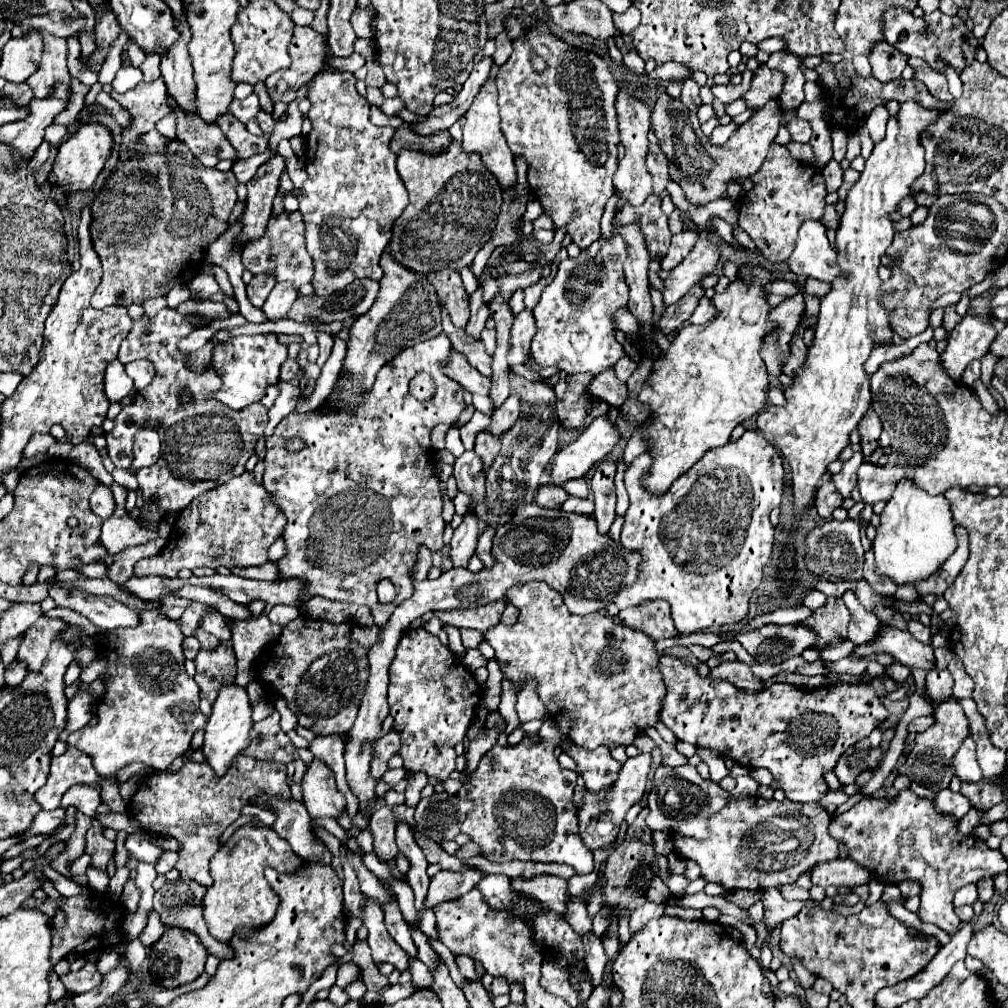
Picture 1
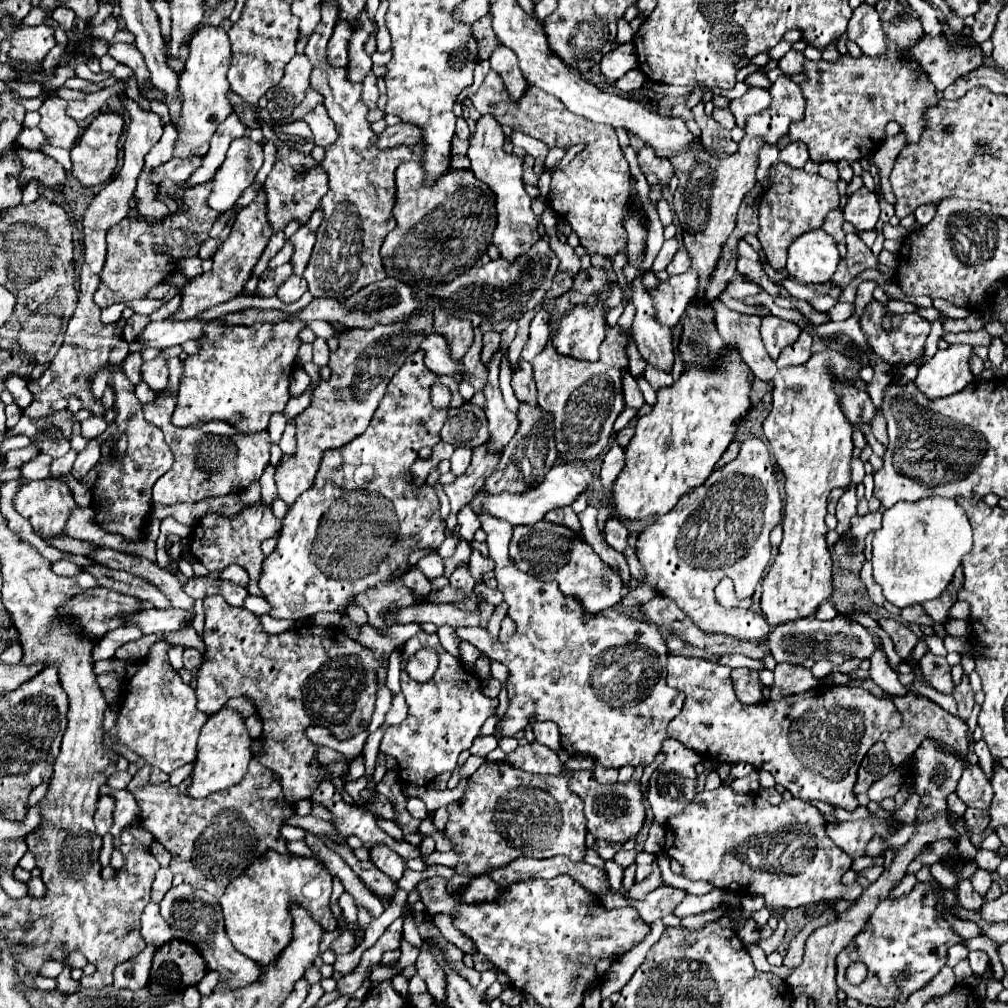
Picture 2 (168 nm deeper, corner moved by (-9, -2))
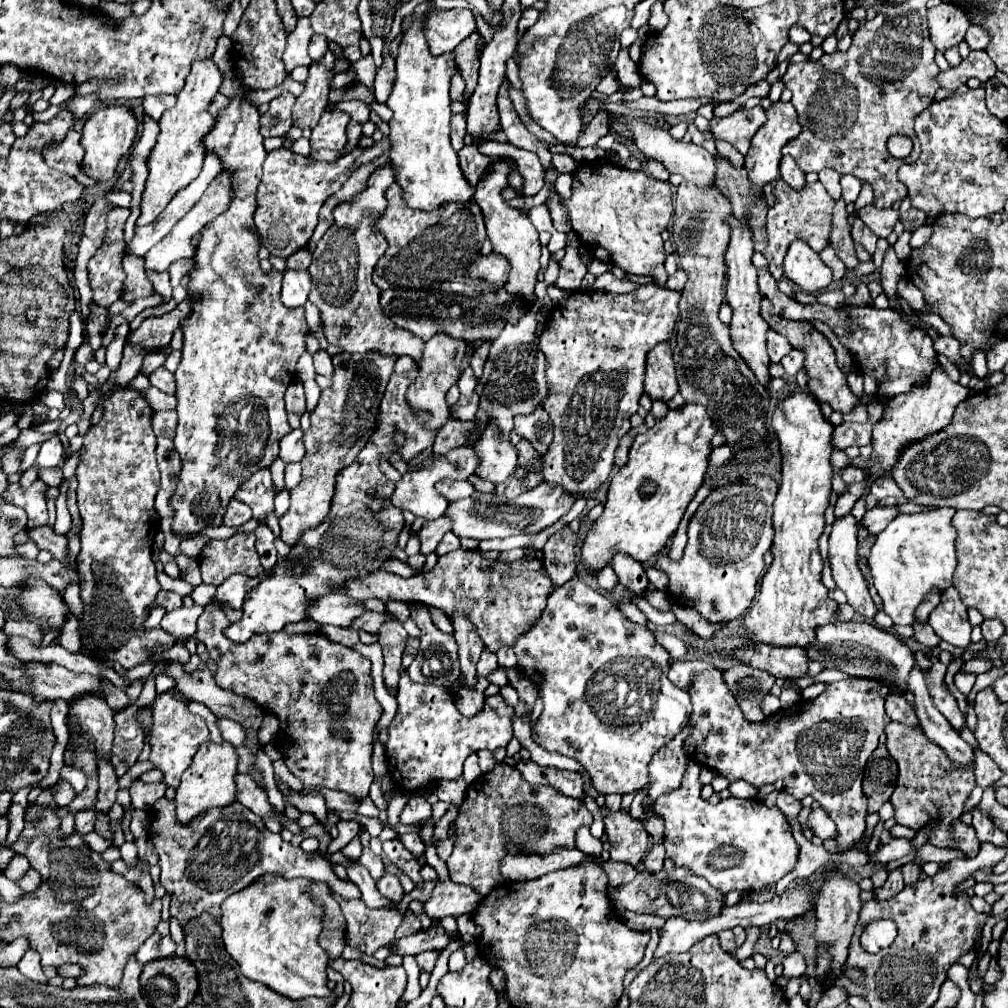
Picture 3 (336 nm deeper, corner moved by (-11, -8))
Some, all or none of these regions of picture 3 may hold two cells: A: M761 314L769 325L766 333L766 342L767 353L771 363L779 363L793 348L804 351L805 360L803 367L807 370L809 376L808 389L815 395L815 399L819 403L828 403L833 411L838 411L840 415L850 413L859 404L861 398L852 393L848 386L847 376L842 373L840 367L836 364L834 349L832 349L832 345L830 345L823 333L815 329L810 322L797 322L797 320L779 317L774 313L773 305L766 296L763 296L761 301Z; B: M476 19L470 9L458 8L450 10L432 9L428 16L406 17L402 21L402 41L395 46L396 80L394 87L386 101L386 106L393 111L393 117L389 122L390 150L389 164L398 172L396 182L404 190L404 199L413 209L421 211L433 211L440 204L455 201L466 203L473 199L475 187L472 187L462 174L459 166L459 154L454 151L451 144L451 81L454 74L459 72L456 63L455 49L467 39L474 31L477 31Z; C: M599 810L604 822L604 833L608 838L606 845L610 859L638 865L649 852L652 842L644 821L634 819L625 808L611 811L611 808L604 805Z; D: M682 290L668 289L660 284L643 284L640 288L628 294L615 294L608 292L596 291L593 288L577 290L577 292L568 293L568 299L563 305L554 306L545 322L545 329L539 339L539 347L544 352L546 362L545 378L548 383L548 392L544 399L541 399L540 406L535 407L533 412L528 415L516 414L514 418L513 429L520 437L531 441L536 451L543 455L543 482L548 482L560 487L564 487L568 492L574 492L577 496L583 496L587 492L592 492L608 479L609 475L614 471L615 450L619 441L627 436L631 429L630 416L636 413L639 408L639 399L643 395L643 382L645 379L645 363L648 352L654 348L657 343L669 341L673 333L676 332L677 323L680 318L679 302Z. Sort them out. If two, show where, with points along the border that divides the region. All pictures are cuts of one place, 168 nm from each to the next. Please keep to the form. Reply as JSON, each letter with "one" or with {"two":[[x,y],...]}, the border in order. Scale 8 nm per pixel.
{"A":{"two":[[769,328],[771,327],[779,332],[793,347]]},"B":{"two":[[427,16],[424,34],[429,50],[433,54],[441,54],[447,50],[454,51]]},"C":"one","D":{"two":[[540,406],[552,424],[552,437],[543,455]]}}

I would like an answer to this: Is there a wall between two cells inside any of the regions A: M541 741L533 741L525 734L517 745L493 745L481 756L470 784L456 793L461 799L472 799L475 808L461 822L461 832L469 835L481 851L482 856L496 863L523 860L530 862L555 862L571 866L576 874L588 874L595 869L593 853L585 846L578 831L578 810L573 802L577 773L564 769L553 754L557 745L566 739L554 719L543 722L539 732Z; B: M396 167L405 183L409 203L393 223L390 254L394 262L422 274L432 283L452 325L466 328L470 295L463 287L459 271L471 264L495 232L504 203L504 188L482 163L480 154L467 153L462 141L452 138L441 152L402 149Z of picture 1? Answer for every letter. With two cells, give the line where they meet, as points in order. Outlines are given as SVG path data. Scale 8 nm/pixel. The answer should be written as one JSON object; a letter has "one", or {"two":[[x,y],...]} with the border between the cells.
{"A":"one","B":{"two":[[458,271],[455,269],[441,269],[427,273],[424,276]]}}

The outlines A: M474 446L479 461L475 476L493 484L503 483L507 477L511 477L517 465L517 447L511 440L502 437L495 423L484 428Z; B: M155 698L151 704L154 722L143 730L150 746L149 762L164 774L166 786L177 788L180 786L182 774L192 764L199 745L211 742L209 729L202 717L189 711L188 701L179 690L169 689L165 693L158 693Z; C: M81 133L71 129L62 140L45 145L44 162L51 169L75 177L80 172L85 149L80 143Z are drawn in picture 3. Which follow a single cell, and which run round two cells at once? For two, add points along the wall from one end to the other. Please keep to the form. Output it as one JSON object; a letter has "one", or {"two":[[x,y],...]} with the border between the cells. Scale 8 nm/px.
{"A":"one","B":"one","C":"one"}

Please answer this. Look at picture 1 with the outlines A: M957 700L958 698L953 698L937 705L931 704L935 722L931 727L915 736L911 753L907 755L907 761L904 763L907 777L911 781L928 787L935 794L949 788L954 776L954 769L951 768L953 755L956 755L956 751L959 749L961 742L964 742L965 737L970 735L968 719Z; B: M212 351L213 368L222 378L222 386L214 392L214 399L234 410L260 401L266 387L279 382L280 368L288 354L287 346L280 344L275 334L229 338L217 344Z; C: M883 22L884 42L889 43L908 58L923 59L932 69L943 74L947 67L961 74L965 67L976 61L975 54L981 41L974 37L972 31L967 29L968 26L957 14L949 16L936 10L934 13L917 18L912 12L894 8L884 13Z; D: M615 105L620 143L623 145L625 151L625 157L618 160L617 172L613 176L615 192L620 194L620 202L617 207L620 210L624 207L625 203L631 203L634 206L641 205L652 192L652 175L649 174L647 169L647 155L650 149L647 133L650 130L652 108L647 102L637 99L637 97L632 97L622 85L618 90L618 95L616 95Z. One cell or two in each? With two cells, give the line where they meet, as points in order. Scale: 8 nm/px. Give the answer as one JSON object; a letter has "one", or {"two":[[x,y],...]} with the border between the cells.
{"A":"one","B":"one","C":"one","D":"one"}

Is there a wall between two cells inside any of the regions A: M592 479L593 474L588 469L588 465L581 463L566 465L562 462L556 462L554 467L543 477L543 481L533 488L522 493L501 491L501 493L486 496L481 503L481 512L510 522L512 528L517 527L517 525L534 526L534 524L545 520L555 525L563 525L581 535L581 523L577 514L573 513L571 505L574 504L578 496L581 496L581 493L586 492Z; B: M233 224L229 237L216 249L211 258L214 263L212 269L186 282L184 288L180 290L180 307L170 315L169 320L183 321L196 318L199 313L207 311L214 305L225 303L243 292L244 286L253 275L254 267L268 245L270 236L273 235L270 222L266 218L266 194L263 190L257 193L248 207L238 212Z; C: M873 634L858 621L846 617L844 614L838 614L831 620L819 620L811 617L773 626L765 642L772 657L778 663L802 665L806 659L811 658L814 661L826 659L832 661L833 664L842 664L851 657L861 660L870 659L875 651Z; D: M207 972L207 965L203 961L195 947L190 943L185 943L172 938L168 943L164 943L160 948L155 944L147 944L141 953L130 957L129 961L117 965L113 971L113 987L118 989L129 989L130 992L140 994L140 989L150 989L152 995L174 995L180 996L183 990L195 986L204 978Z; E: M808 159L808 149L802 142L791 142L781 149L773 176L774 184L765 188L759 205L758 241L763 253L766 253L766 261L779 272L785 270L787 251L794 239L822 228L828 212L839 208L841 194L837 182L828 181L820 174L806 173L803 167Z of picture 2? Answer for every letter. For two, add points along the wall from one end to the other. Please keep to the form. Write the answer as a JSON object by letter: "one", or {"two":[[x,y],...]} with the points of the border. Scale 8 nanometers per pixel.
{"A":{"two":[[570,506],[553,508],[544,519]]},"B":"one","C":"one","D":{"two":[[157,948],[152,956],[146,988]]},"E":{"two":[[778,162],[785,162],[795,168],[803,168]]}}

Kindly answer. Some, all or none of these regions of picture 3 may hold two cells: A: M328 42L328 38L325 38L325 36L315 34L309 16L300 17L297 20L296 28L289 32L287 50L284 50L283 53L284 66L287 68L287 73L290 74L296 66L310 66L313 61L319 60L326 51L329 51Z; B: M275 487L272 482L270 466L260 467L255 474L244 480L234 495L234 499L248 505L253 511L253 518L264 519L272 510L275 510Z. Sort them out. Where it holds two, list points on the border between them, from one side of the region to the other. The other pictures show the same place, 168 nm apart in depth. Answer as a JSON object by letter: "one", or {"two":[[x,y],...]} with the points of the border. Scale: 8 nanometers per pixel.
{"A":{"two":[[315,34],[308,46],[309,56],[313,60]]},"B":"one"}

